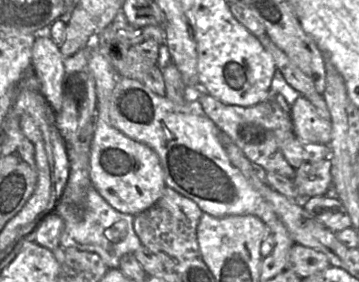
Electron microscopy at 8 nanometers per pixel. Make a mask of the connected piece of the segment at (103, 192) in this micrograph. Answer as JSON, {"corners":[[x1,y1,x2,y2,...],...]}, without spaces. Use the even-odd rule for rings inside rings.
{"corners":[[91,42,79,51,82,50,89,51,89,53,86,53,87,67,89,74,93,78,96,92,95,131,90,150,89,175,91,185,114,209,122,213,136,216,152,207,161,198,166,188,163,168,158,155,152,148,144,143,129,138,110,124,108,109,112,90,118,80,117,74,95,42]]}

